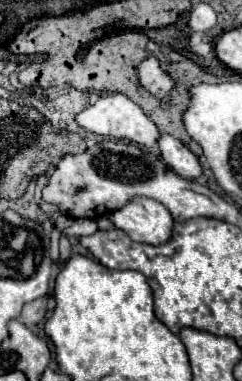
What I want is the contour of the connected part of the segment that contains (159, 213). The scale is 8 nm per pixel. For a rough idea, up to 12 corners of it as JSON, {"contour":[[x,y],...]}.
{"contour":[[134,196],[108,218],[134,242],[168,242],[166,206]]}

